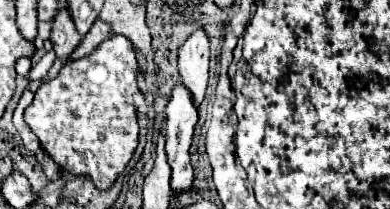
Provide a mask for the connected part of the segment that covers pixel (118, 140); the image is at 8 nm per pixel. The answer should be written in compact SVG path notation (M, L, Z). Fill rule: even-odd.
M114 34L92 56L66 62L54 80L38 88L34 102L24 110L26 124L40 138L48 156L62 170L92 178L98 190L108 190L116 182L138 146L140 128L134 106L138 72L134 46Z

